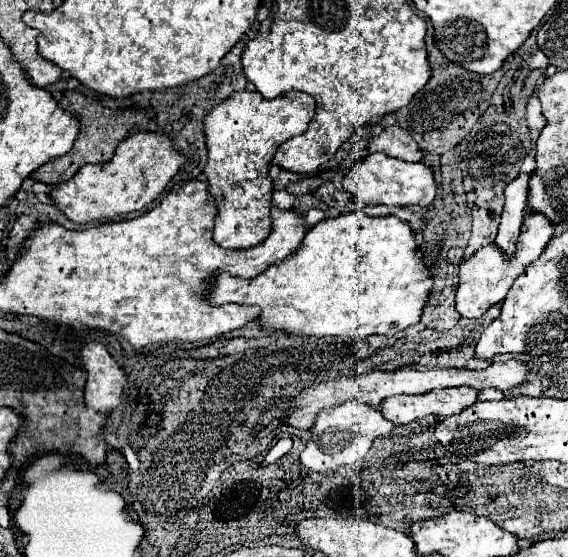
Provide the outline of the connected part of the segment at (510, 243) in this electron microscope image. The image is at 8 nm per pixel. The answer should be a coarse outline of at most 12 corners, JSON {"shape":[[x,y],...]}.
{"shape":[[529,174],[507,184],[497,246],[507,258],[517,250],[525,218]]}

